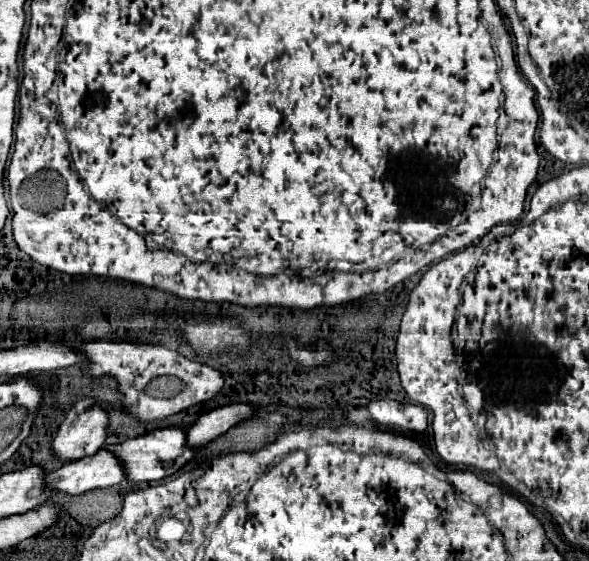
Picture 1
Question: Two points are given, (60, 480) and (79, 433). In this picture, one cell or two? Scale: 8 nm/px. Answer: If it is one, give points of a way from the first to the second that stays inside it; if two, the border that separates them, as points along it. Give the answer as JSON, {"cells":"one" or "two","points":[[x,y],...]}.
{"cells":"two","points":[[63,463],[82,460],[84,457],[92,456],[94,455],[94,453],[97,453],[103,446],[105,446]]}

